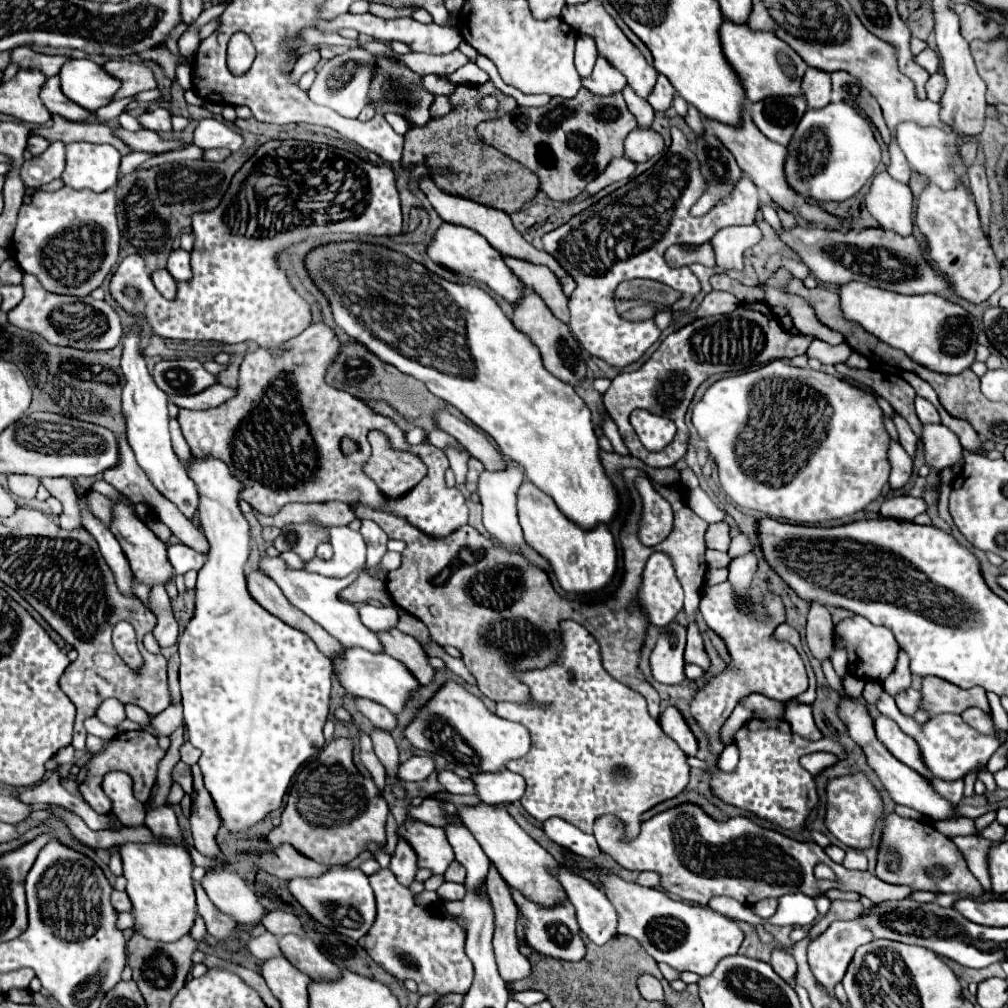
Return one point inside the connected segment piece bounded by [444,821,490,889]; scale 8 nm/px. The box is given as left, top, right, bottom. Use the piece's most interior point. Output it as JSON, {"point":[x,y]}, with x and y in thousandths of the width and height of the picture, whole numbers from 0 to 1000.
{"point":[464,845]}

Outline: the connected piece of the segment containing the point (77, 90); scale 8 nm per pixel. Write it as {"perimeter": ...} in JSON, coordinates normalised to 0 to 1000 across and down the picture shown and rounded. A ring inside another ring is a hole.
{"perimeter":[[[71,59],[60,72],[62,90],[73,102],[93,112],[107,104],[119,88],[119,78],[103,70],[89,59]]]}

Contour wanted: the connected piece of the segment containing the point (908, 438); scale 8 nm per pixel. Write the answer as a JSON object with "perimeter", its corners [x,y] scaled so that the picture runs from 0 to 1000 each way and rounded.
{"perimeter":[[[887,410],[885,418],[887,418],[889,426],[891,426],[891,439],[893,439],[893,441],[895,441],[895,443],[901,447],[901,451],[903,451],[903,453],[907,453],[907,451],[909,451],[911,434],[905,430],[903,422],[899,420],[899,416],[895,416],[891,410]]]}

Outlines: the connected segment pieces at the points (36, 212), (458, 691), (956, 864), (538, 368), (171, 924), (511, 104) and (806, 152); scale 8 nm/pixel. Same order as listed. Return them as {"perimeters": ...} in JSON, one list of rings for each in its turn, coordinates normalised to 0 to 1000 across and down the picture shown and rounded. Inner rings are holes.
{"perimeters":[[[[62,186],[54,191],[36,189],[32,201],[20,205],[12,251],[20,267],[38,275],[46,289],[83,295],[97,287],[111,269],[117,259],[117,243],[119,227],[115,219],[113,189],[93,191],[89,188],[73,189]]],[[[444,674],[429,693],[413,707],[413,711],[403,719],[401,731],[417,745],[427,749],[437,749],[458,759],[464,767],[492,765],[508,753],[516,753],[526,743],[526,727],[516,717],[506,717],[486,707],[478,693],[468,689],[462,682]]],[[[883,807],[877,813],[875,832],[871,838],[869,870],[879,876],[901,878],[909,884],[927,884],[927,886],[958,884],[964,888],[970,888],[974,884],[974,878],[962,866],[956,850],[952,848],[944,832],[931,826],[921,816],[909,813],[897,813],[889,807]]],[[[361,239],[317,243],[304,251],[302,263],[312,283],[323,293],[329,314],[343,332],[361,342],[379,360],[419,378],[427,390],[458,408],[494,439],[504,455],[518,463],[524,477],[550,495],[565,517],[577,525],[587,525],[591,519],[605,519],[609,515],[613,491],[593,455],[585,406],[565,380],[552,376],[540,366],[532,342],[508,322],[478,285],[442,279],[395,249]]],[[[127,836],[119,840],[119,850],[123,858],[123,870],[127,874],[125,886],[131,896],[131,908],[133,908],[133,924],[143,928],[145,932],[153,934],[177,934],[179,930],[187,928],[192,912],[194,912],[194,892],[192,892],[192,880],[190,880],[190,852],[187,844],[181,838],[157,838],[157,836],[145,836],[135,838]]],[[[482,80],[476,86],[468,84],[454,84],[454,88],[446,94],[446,100],[450,102],[450,110],[442,116],[429,118],[421,126],[407,126],[403,132],[403,144],[399,162],[421,162],[421,164],[444,164],[448,166],[448,172],[444,176],[431,176],[435,184],[438,184],[440,189],[448,189],[450,193],[474,199],[484,205],[492,205],[500,211],[512,211],[522,199],[530,197],[534,191],[534,180],[532,174],[522,168],[520,164],[512,162],[510,158],[498,154],[494,148],[480,144],[478,138],[472,134],[472,124],[480,118],[492,118],[500,112],[512,108],[512,100],[500,92],[496,92],[488,80]],[[480,94],[488,94],[494,98],[492,110],[478,110],[476,100]]],[[[835,100],[823,102],[821,106],[810,108],[810,110],[802,108],[798,112],[798,116],[794,118],[790,132],[780,148],[782,148],[782,154],[778,160],[780,182],[792,193],[806,195],[810,199],[839,199],[839,197],[843,197],[867,174],[867,170],[873,162],[873,144],[867,138],[863,120],[857,114],[853,114],[849,108],[845,108],[845,104],[835,102]]]]}

